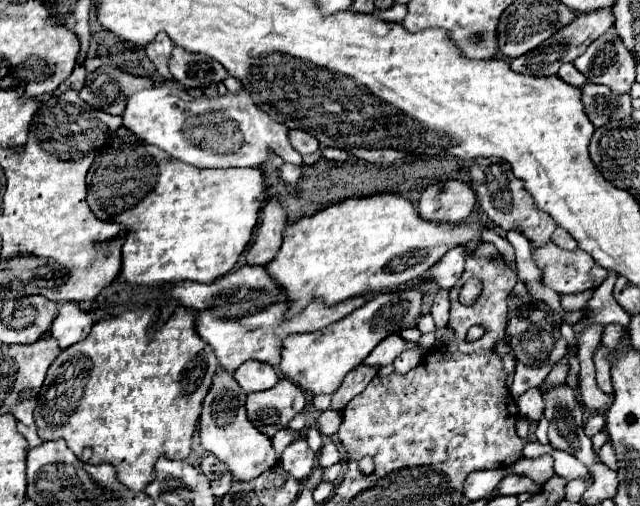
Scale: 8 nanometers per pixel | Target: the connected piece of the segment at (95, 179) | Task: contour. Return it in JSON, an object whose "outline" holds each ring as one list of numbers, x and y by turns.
{"outline":[[120,127,110,137,108,145,96,155,88,171,90,209,100,219,128,225,128,235,122,245,120,279,134,285,158,285,166,281,216,281,236,265,240,253,250,243,266,197,268,193,262,169,198,169,178,159,166,161,164,151,136,141,126,127]]}

